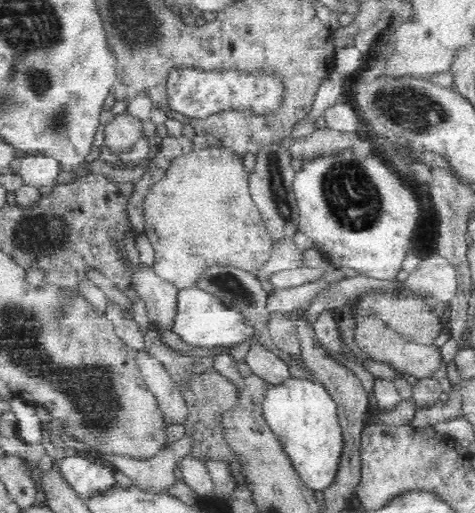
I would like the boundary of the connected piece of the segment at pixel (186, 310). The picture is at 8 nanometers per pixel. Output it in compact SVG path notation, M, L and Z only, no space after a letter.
M196 286L178 290L178 316L174 333L192 347L211 349L224 345L237 345L257 338L257 327L247 322L244 313L229 307L223 301Z

